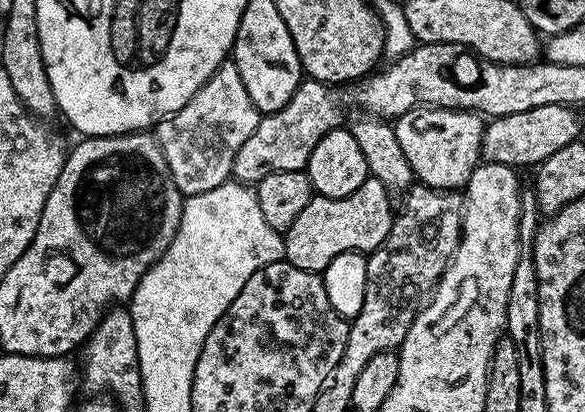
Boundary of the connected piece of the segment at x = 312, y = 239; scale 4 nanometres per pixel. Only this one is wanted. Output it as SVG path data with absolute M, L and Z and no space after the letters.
M368 178L351 196L342 198L323 198L315 196L295 216L295 224L283 231L285 240L284 261L290 262L295 268L324 272L327 264L335 260L335 256L343 256L343 252L372 252L383 244L387 232L395 217L391 207L389 193L379 184L379 180Z

